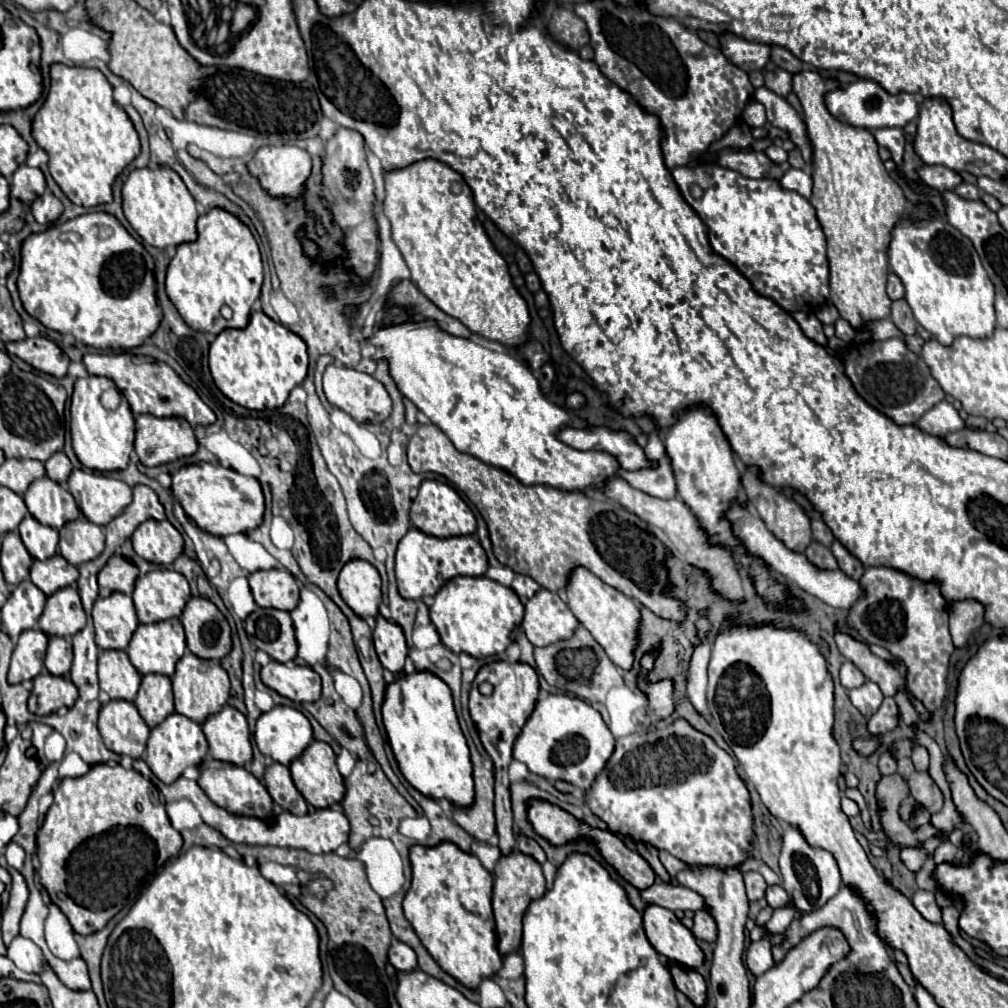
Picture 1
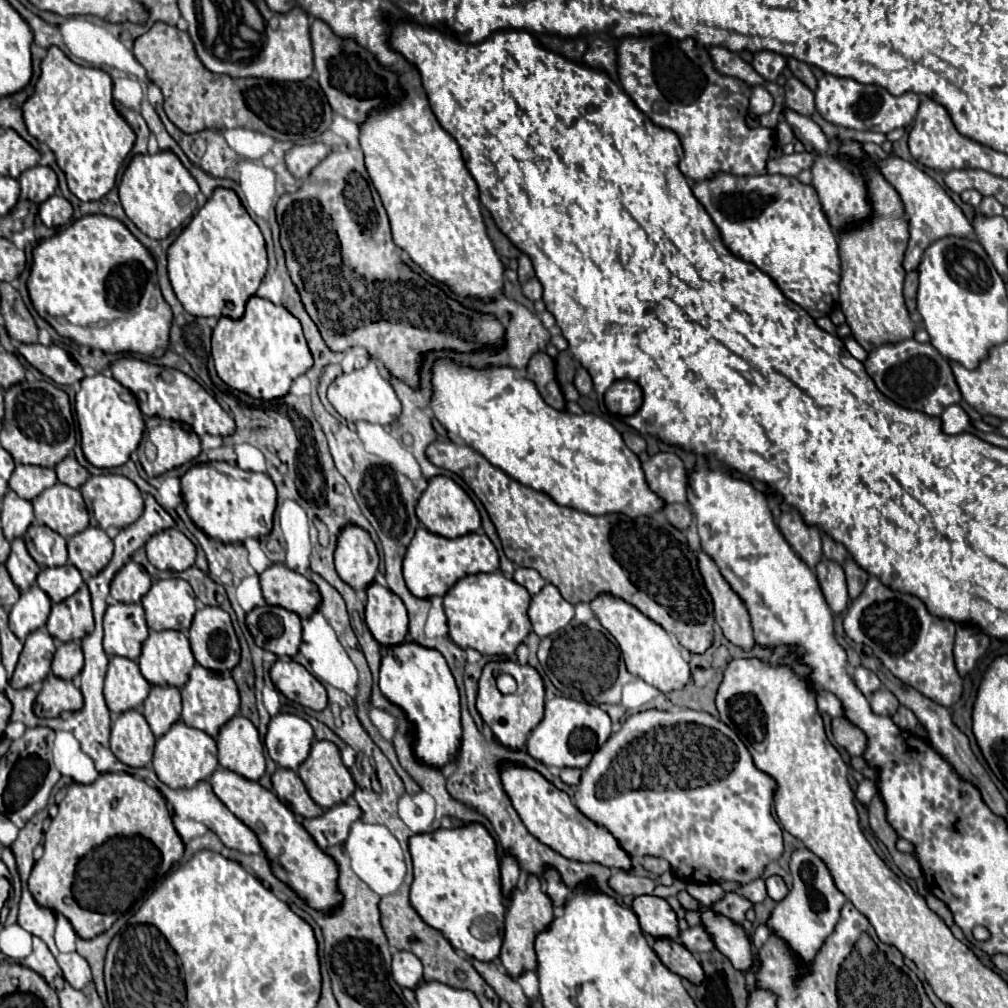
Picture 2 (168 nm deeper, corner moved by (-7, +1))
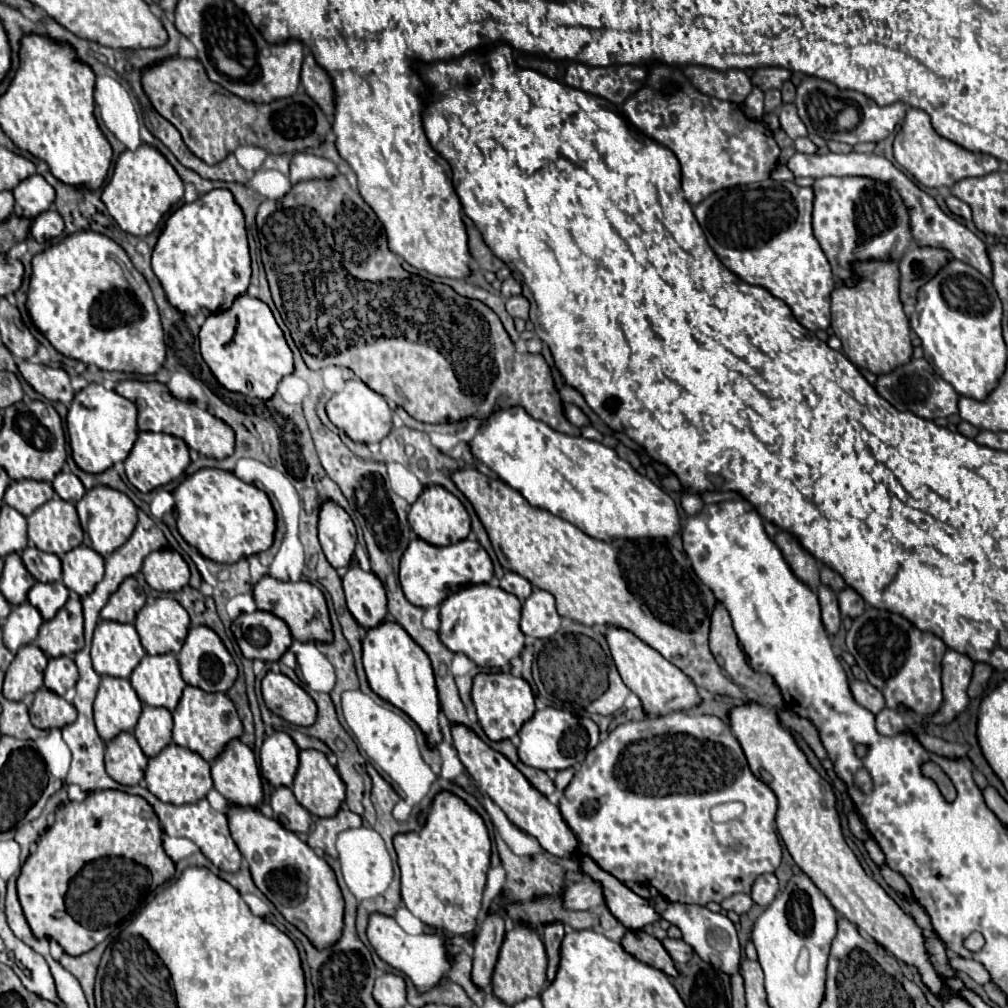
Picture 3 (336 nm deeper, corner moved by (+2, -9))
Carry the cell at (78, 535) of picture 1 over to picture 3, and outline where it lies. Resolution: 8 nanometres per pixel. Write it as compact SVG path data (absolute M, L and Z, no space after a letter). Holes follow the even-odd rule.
M77 546L63 558L63 584L79 594L91 594L95 584L103 578L103 556L89 546Z

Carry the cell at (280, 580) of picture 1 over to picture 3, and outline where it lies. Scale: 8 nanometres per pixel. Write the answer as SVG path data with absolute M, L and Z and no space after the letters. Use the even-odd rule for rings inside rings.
M263 576L253 586L253 598L255 598L255 604L257 604L259 610L271 612L277 618L281 618L289 626L293 638L299 640L299 642L307 642L307 640L329 642L333 638L333 634L331 634L331 622L329 622L329 612L327 612L327 604L325 604L325 596L311 582L307 582L307 580L281 582L277 578ZM317 612L319 612L319 618L315 618Z

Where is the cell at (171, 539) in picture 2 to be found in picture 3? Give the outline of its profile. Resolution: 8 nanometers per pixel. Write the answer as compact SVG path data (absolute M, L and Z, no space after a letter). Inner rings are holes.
M157 550L143 560L141 568L147 584L159 592L181 590L189 582L189 566L175 550Z

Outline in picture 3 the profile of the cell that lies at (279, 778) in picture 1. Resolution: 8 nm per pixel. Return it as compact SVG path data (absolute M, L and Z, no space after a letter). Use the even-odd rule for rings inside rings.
M277 786L271 794L271 808L273 808L273 818L283 824L291 832L301 832L307 834L311 830L311 814L295 800L291 788L287 786Z

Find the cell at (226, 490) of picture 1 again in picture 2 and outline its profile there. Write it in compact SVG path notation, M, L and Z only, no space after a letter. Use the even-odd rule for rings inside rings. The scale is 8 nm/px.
M206 462L192 466L180 480L190 520L212 540L232 544L270 534L276 510L276 488L268 474L248 472L228 462Z

